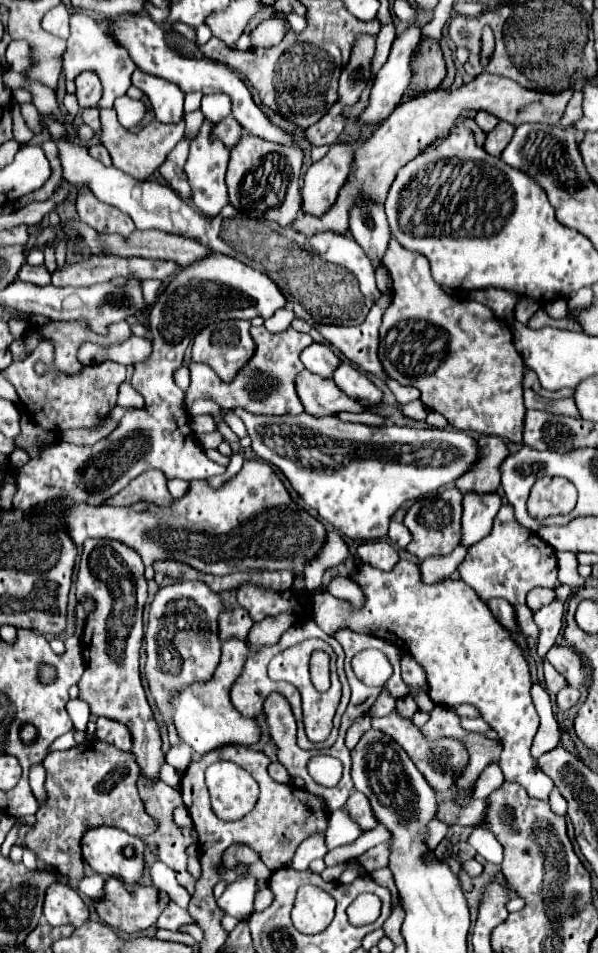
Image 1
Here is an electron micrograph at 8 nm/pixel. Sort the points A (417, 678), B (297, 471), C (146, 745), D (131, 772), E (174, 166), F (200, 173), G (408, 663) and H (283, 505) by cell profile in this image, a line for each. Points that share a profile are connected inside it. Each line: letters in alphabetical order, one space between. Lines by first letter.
A G
B
C
D
E
F
H

